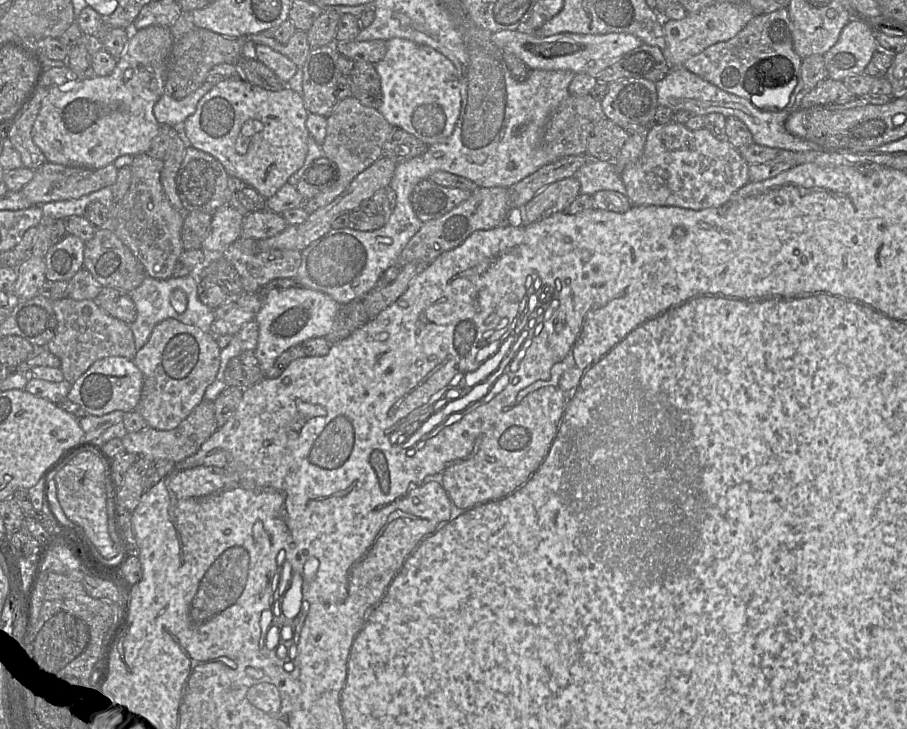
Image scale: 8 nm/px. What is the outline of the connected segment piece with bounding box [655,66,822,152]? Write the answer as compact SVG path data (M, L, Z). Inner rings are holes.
M684 66L672 70L660 81L655 82L659 105L678 111L687 111L691 116L706 116L710 113L720 113L726 118L735 117L741 120L750 130L755 144L771 148L784 149L793 152L822 150L817 144L790 134L785 128L785 122L790 111L767 111L754 106L750 101L727 93L713 84L703 80L688 71Z

